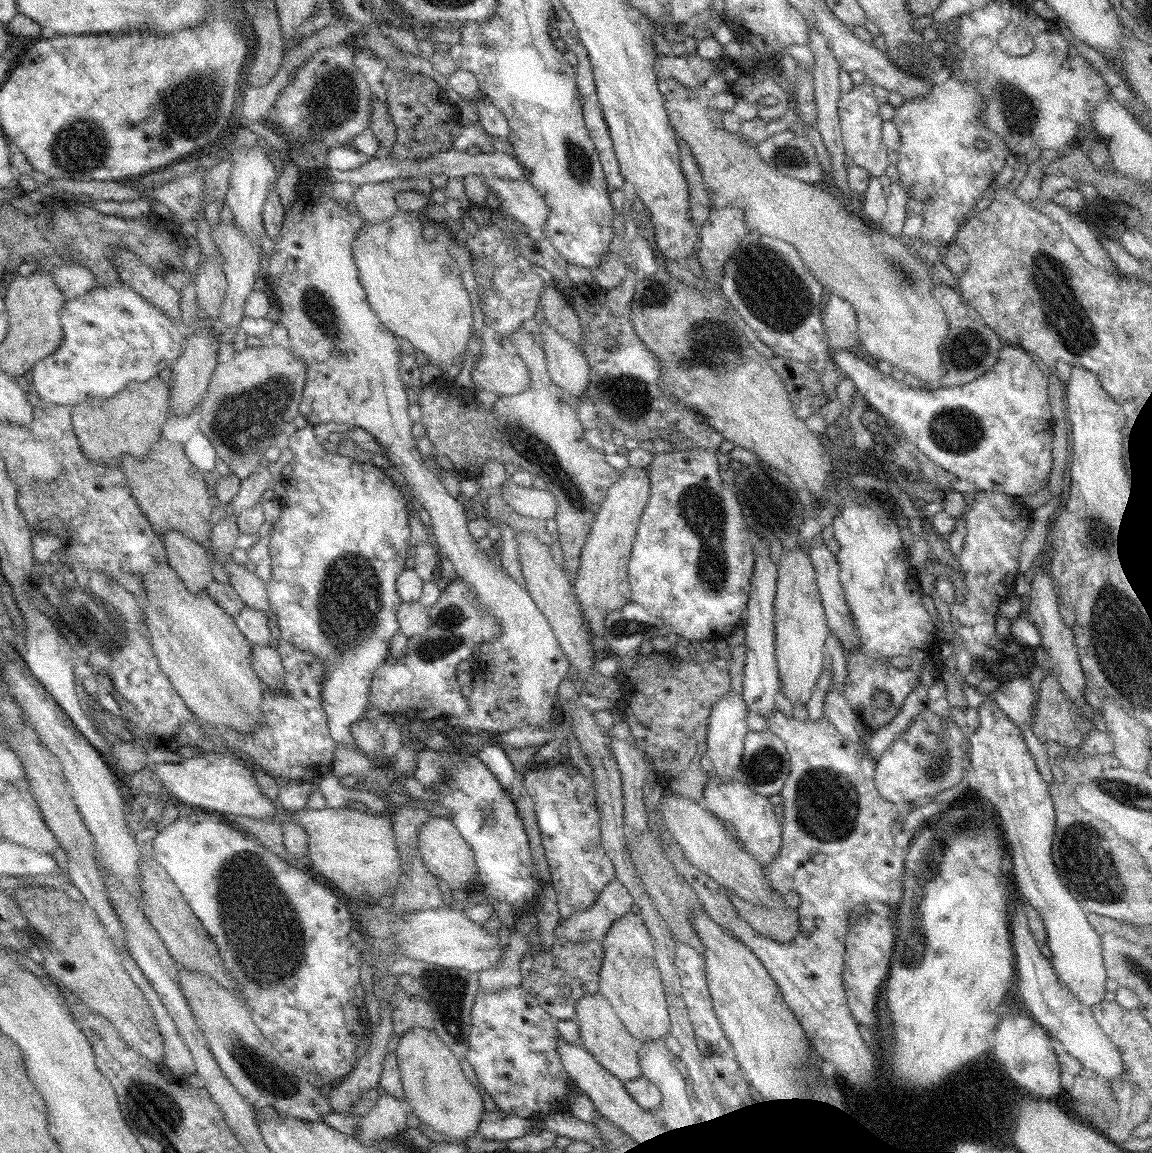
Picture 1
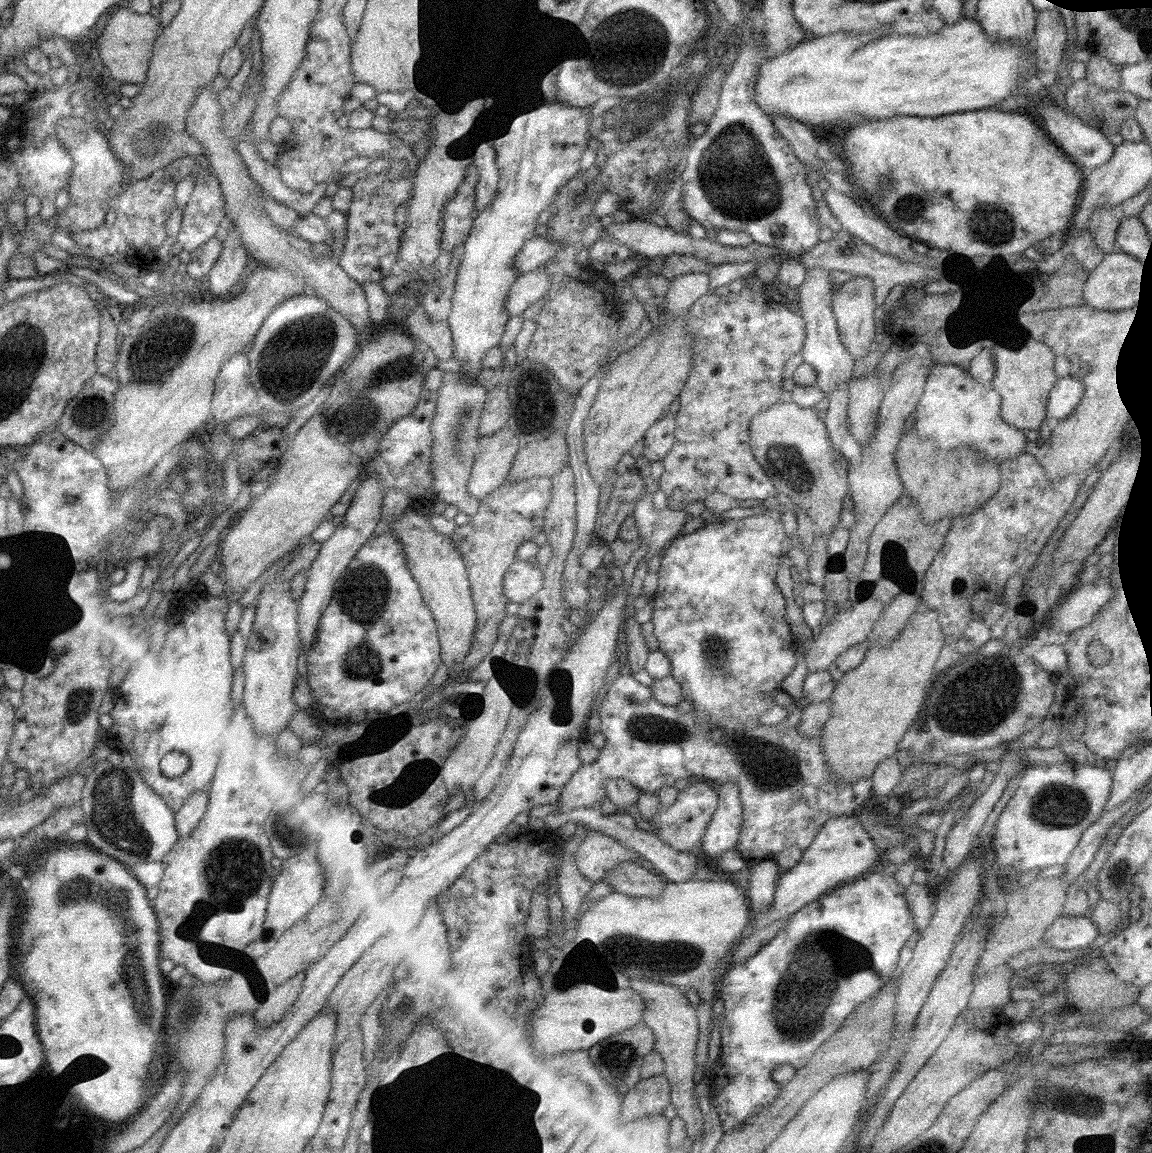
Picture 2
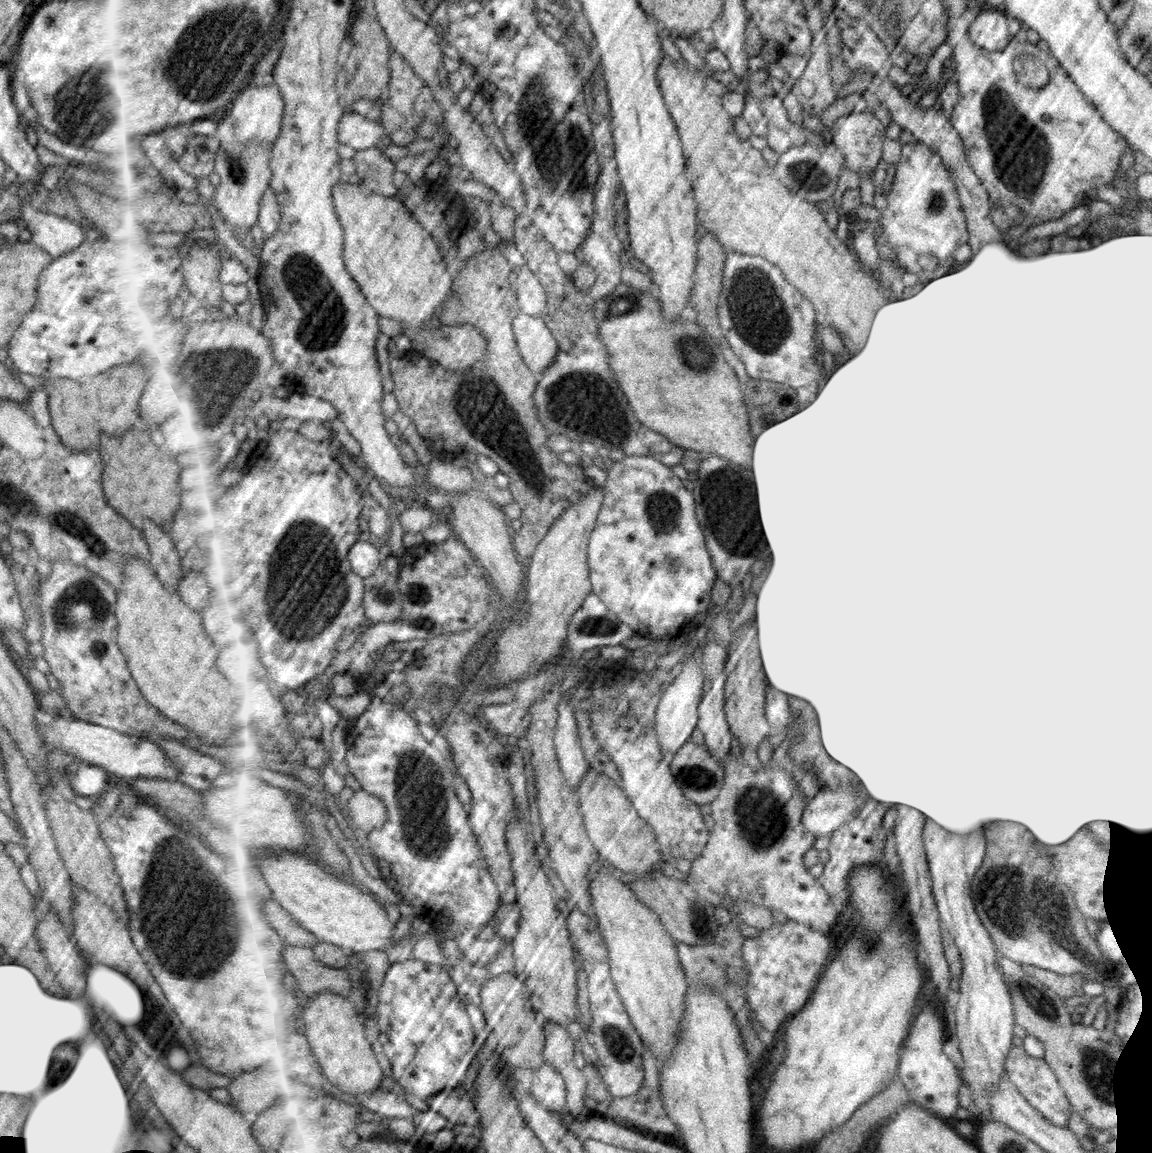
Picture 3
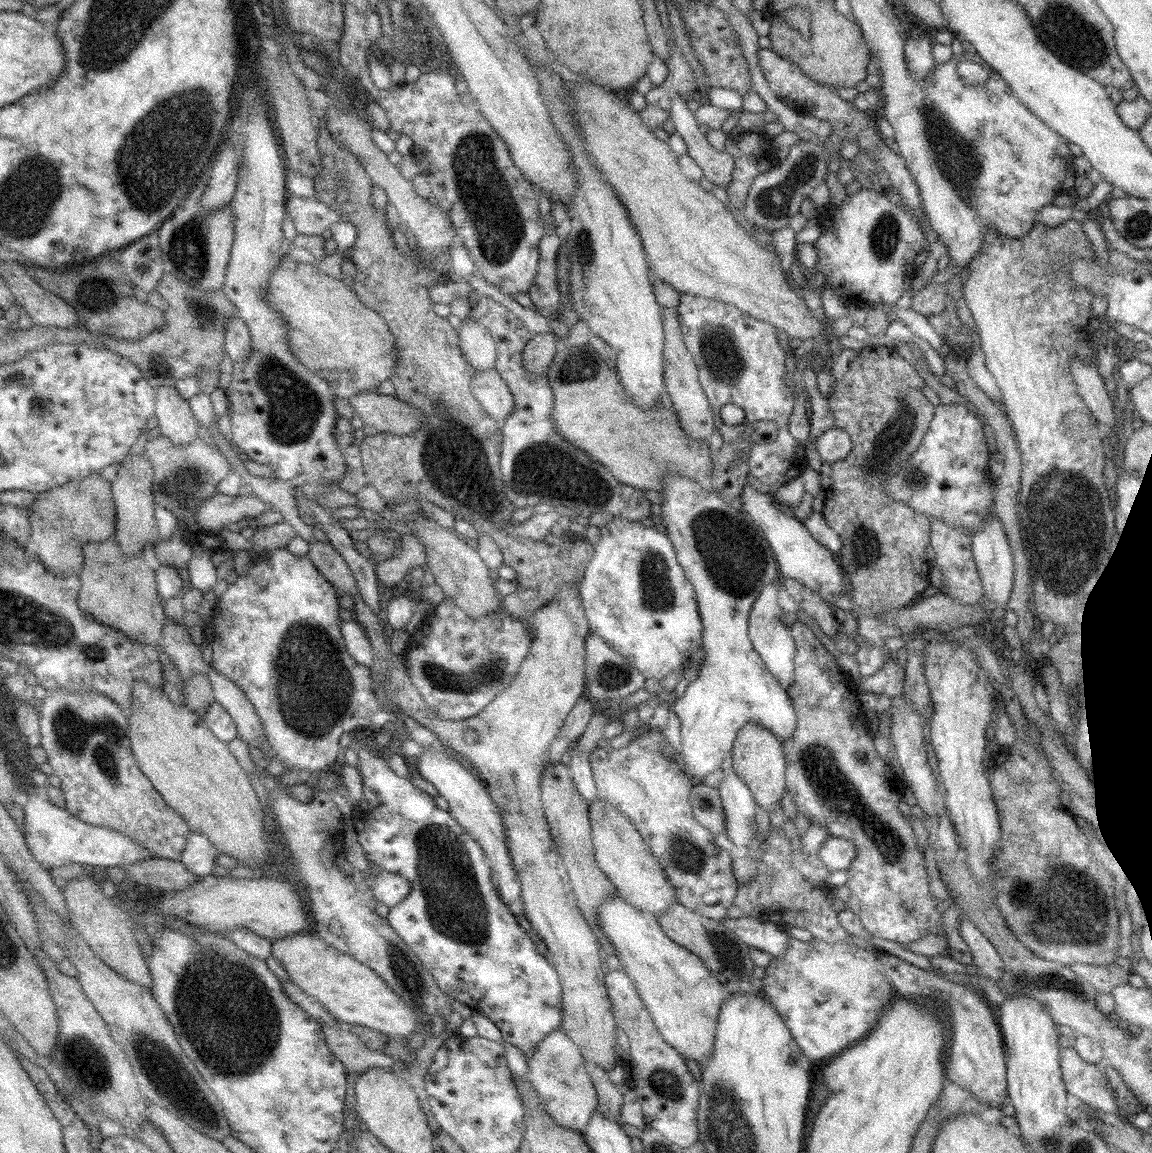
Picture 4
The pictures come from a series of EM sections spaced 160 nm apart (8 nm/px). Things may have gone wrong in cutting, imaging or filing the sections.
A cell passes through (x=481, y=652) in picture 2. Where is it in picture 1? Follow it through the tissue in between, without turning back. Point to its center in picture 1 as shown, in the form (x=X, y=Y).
(x=537, y=430)

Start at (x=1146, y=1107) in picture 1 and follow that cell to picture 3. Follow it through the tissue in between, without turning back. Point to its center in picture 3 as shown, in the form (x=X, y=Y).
(x=1035, y=1080)

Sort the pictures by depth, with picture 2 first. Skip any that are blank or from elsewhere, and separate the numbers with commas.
2, 1, 3, 4

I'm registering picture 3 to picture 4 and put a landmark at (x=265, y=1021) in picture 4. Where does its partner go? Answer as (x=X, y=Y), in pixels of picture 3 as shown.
(x=226, y=937)

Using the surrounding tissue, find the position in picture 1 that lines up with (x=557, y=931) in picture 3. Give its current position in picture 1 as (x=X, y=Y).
(x=636, y=931)

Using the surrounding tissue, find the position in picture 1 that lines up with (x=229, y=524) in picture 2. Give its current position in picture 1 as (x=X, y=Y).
(x=840, y=451)

